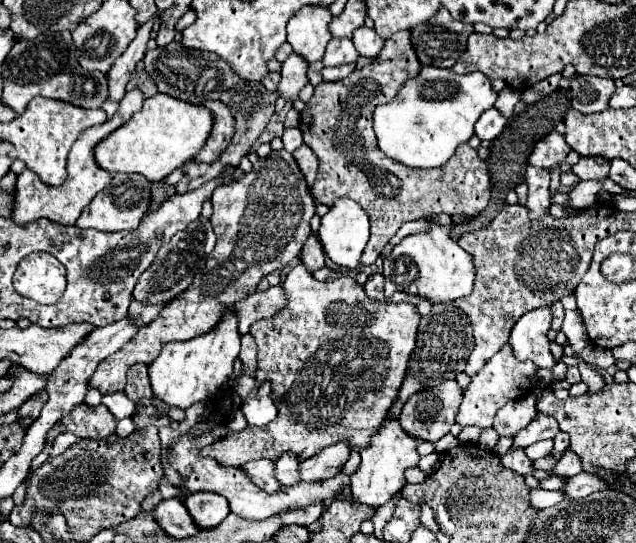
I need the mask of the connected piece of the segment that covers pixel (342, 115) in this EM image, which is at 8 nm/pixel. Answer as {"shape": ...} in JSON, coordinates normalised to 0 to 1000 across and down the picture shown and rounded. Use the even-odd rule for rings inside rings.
{"shape":[[[643,55],[621,59],[605,74],[596,103],[564,107],[558,129],[530,151],[502,151],[489,184],[473,203],[473,243],[480,265],[502,295],[498,331],[489,346],[492,365],[520,379],[527,365],[555,365],[580,398],[583,435],[568,471],[571,490],[583,490],[599,471],[602,453],[621,435],[631,413],[662,405],[681,394],[756,394],[772,365],[772,331],[766,302],[736,263],[723,267],[700,306],[690,313],[640,313],[627,298],[615,298],[590,262],[583,210],[593,192],[615,188],[627,169],[627,155],[649,144],[662,118],[643,74]]]}

